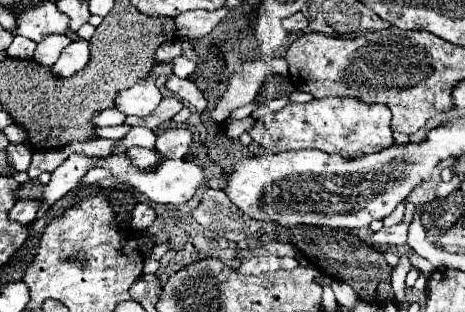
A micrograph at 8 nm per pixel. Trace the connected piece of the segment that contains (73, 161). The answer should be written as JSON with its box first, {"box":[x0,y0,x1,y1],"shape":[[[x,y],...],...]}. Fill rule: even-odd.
{"box":[43,154,101,204],"shape":[[[71,154],[57,170],[53,170],[51,182],[45,184],[43,190],[43,204],[53,204],[63,198],[69,190],[73,190],[79,180],[99,162],[101,158],[85,156],[85,154]]]}

